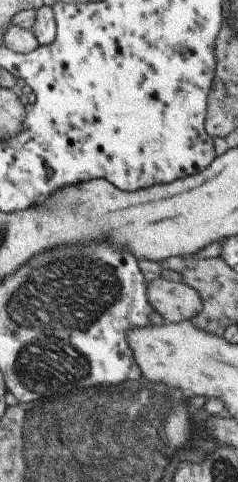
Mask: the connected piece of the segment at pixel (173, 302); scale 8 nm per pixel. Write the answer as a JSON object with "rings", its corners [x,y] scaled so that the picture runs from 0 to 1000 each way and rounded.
{"rings":[[[681,575],[622,587],[626,633],[710,668],[811,662],[845,645],[836,608],[769,585],[723,585]]]}

